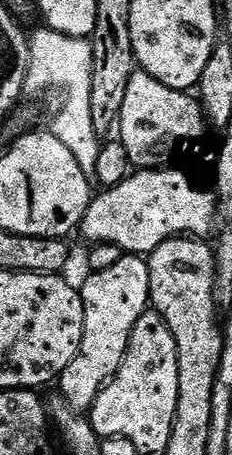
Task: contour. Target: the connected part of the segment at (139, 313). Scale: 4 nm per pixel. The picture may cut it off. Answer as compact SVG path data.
M124 253L118 261L105 265L100 271L92 271L89 276L84 287L79 288L84 302L84 336L80 354L70 361L58 380L59 398L77 413L91 412L94 401L98 401L98 393L102 393L104 386L118 373L126 357L134 325L138 325L138 317L142 317L150 307L147 258Z

